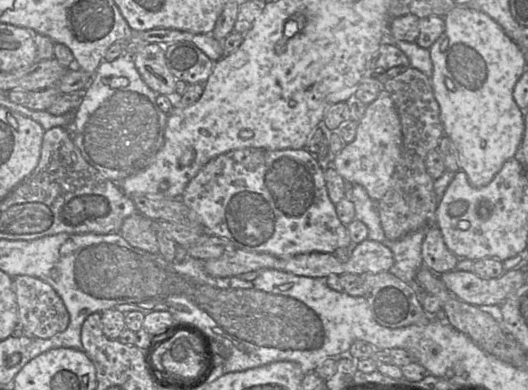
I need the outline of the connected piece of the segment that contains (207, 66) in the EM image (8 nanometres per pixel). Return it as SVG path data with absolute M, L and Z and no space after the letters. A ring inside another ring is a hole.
M191 42L170 43L165 47L165 58L176 80L188 84L204 84L214 67L214 62Z

